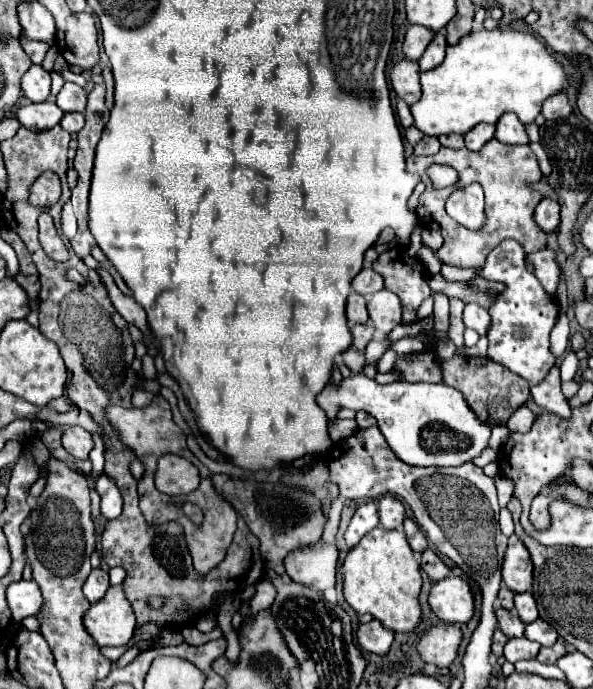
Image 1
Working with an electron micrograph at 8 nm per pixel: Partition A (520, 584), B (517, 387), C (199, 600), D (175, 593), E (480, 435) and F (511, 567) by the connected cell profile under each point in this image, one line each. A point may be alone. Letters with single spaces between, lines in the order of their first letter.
A F
B
C D
E

